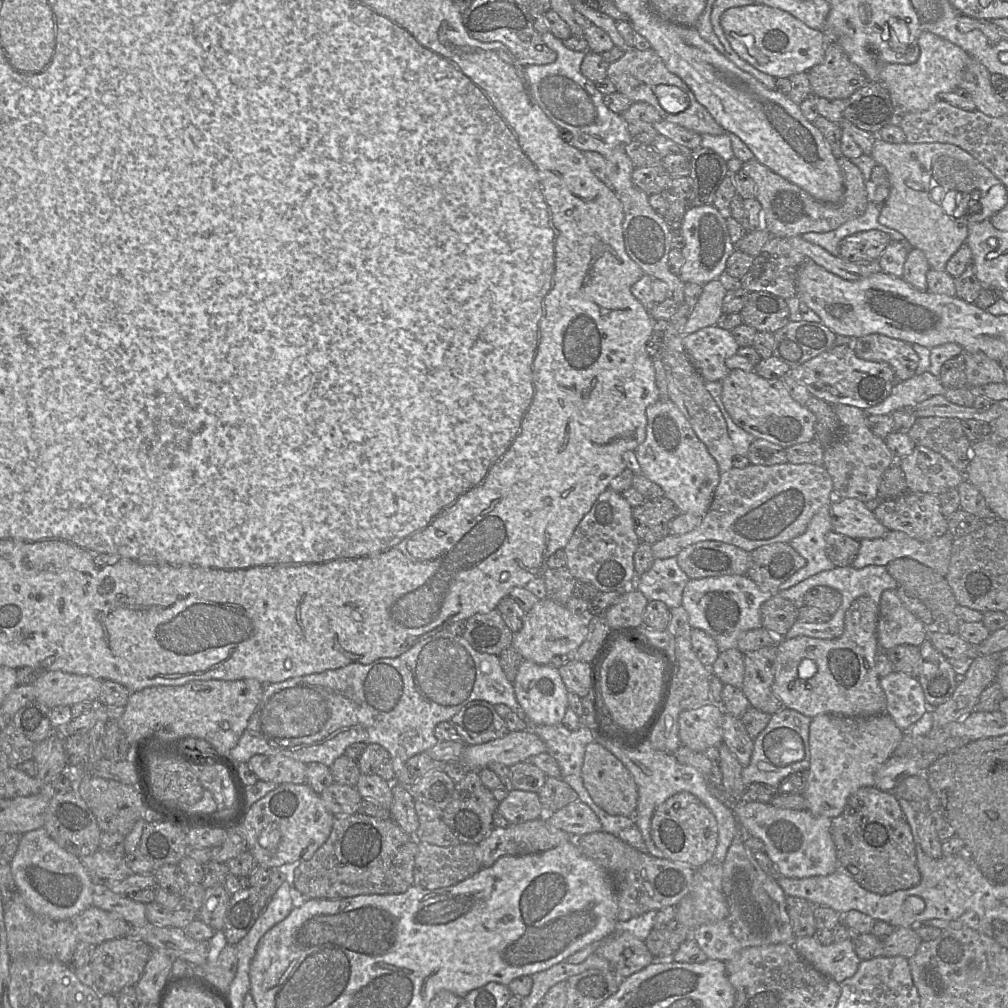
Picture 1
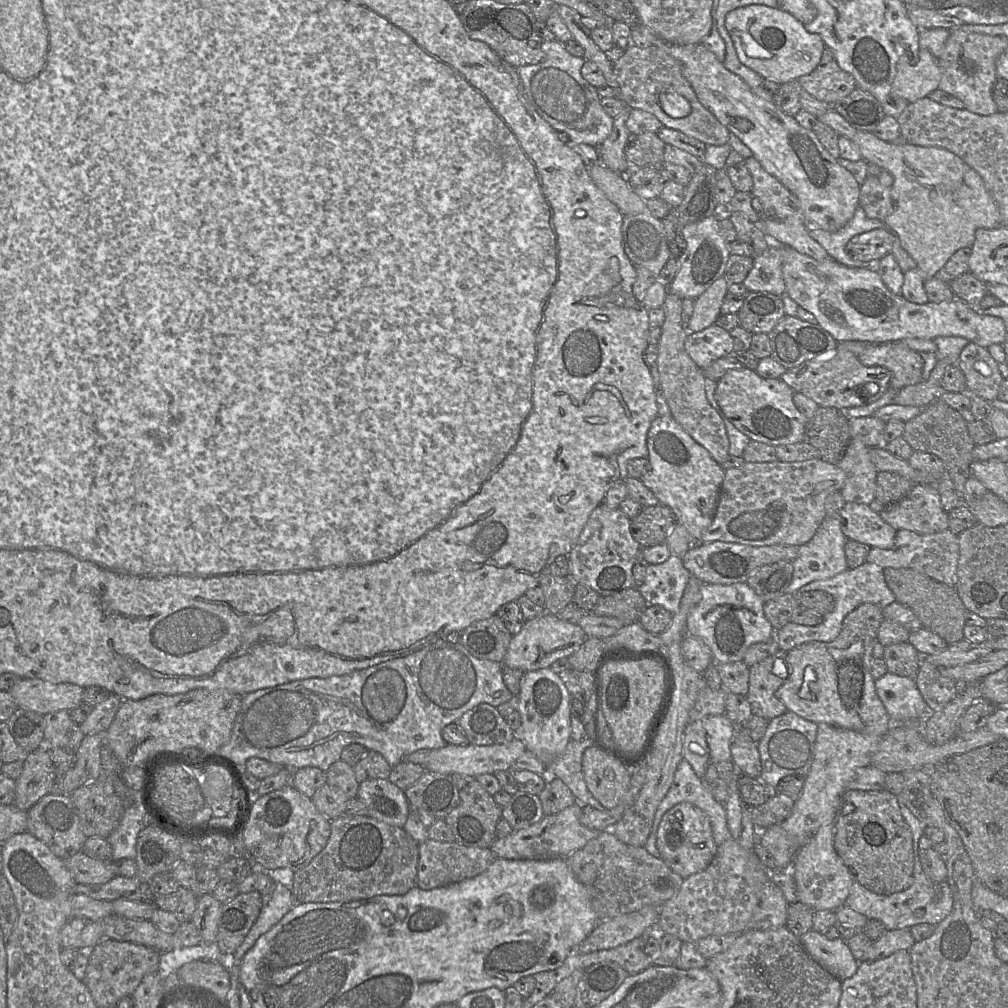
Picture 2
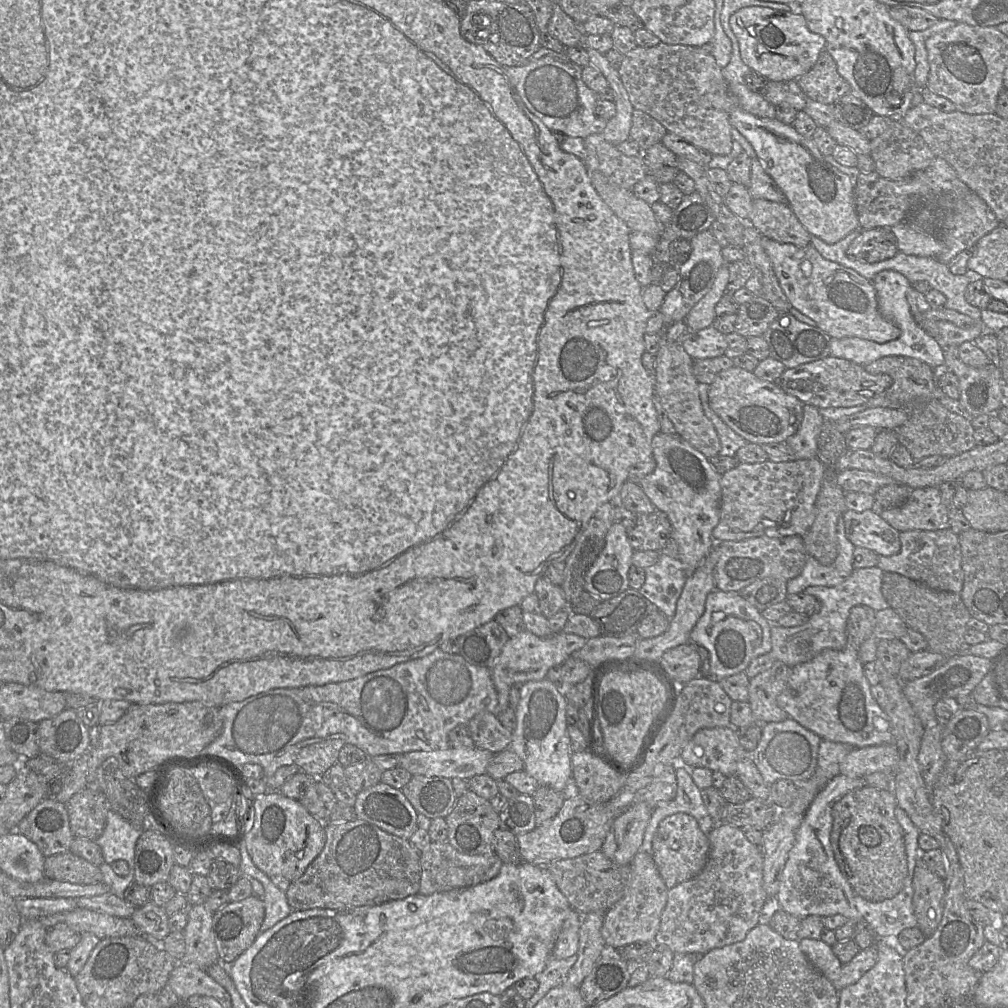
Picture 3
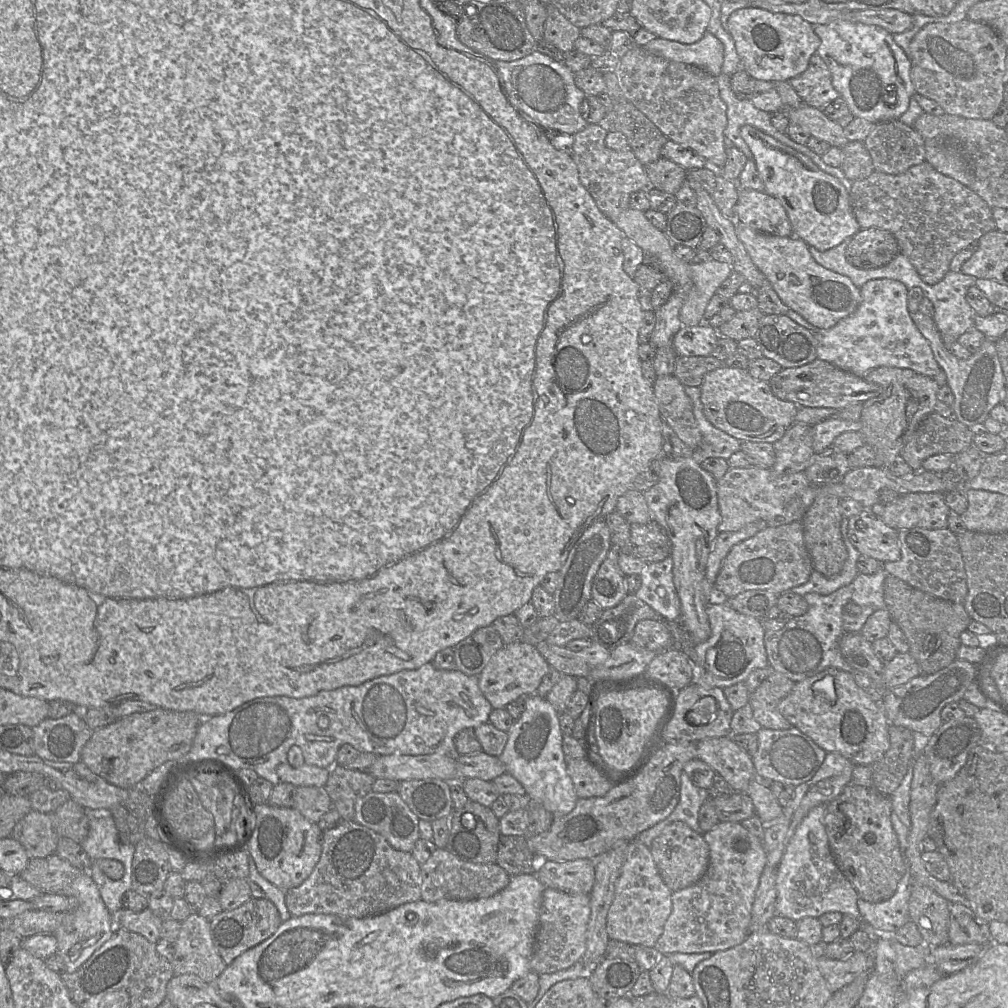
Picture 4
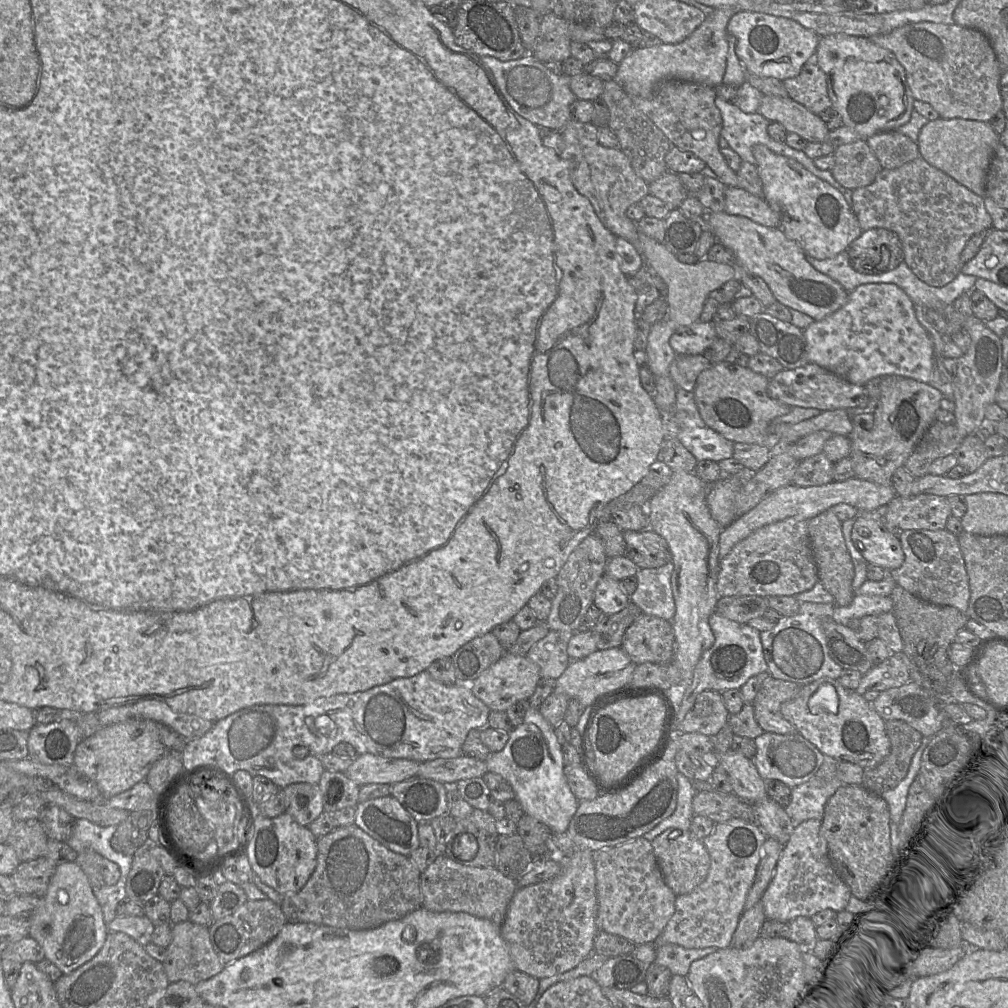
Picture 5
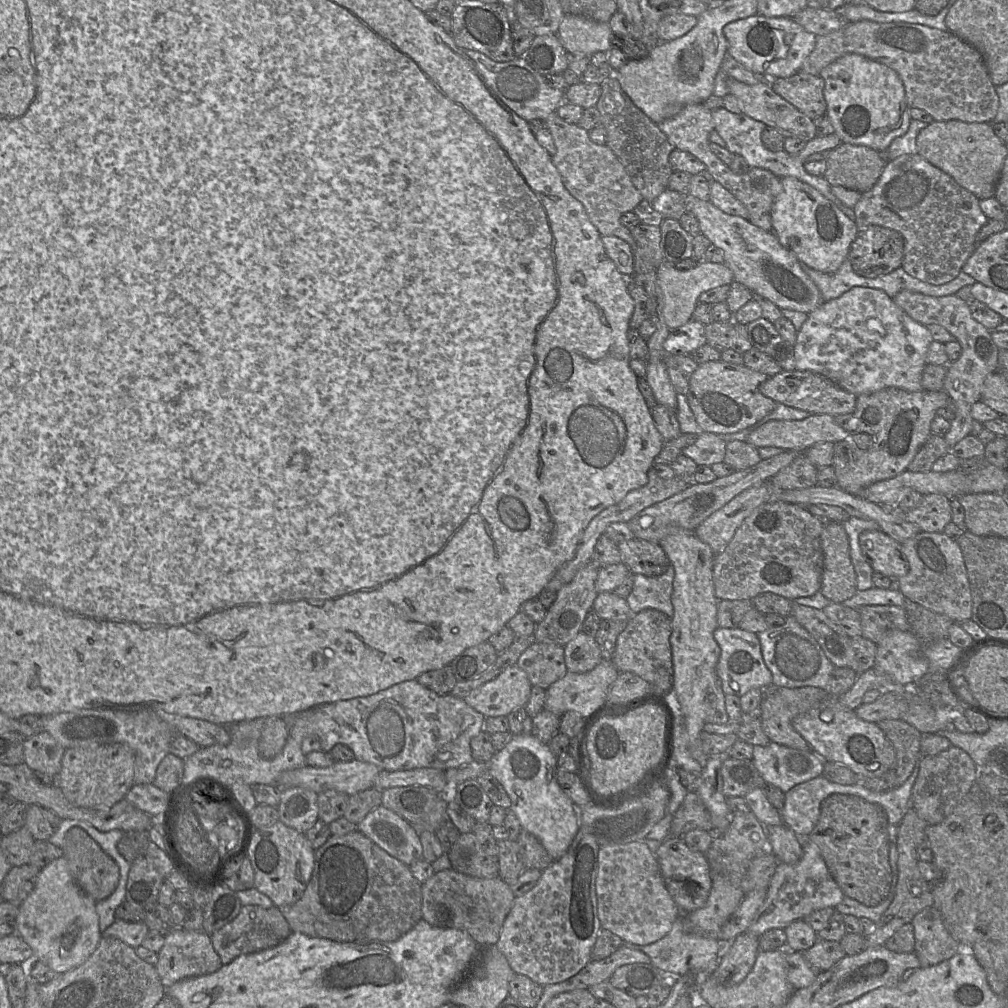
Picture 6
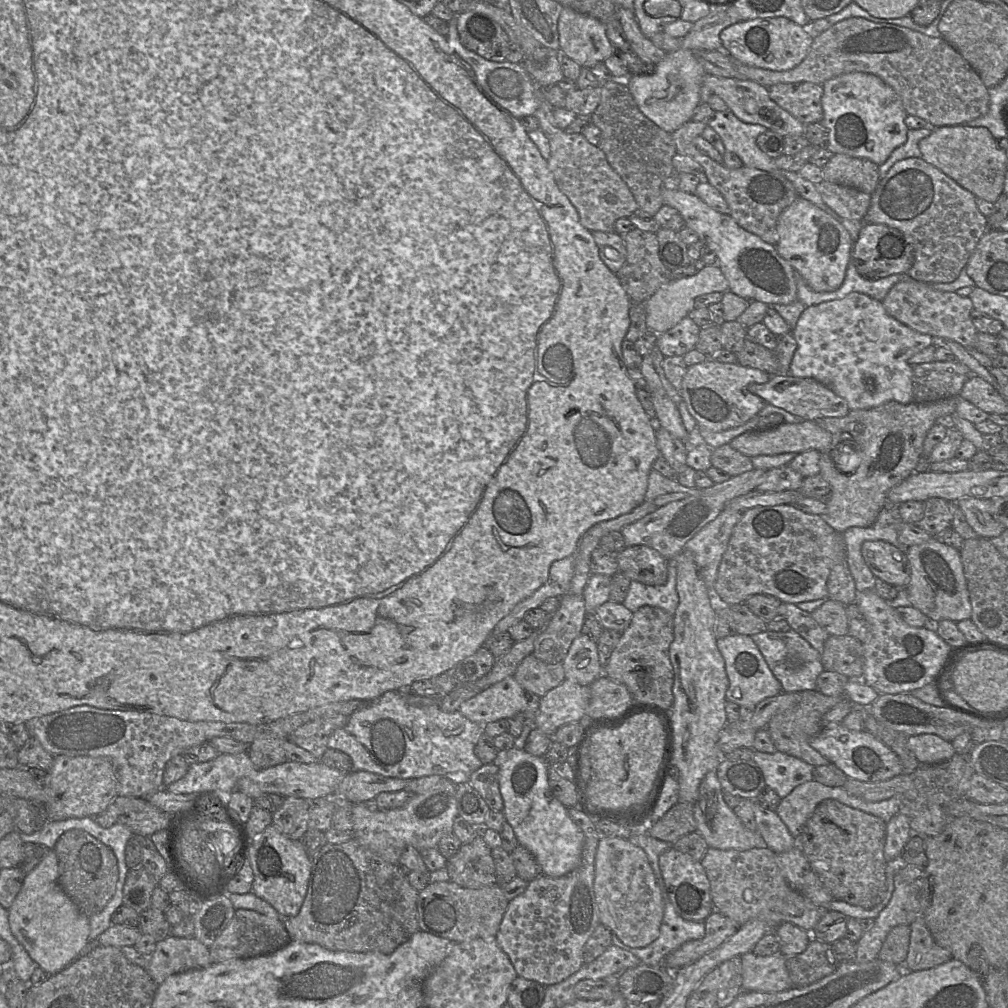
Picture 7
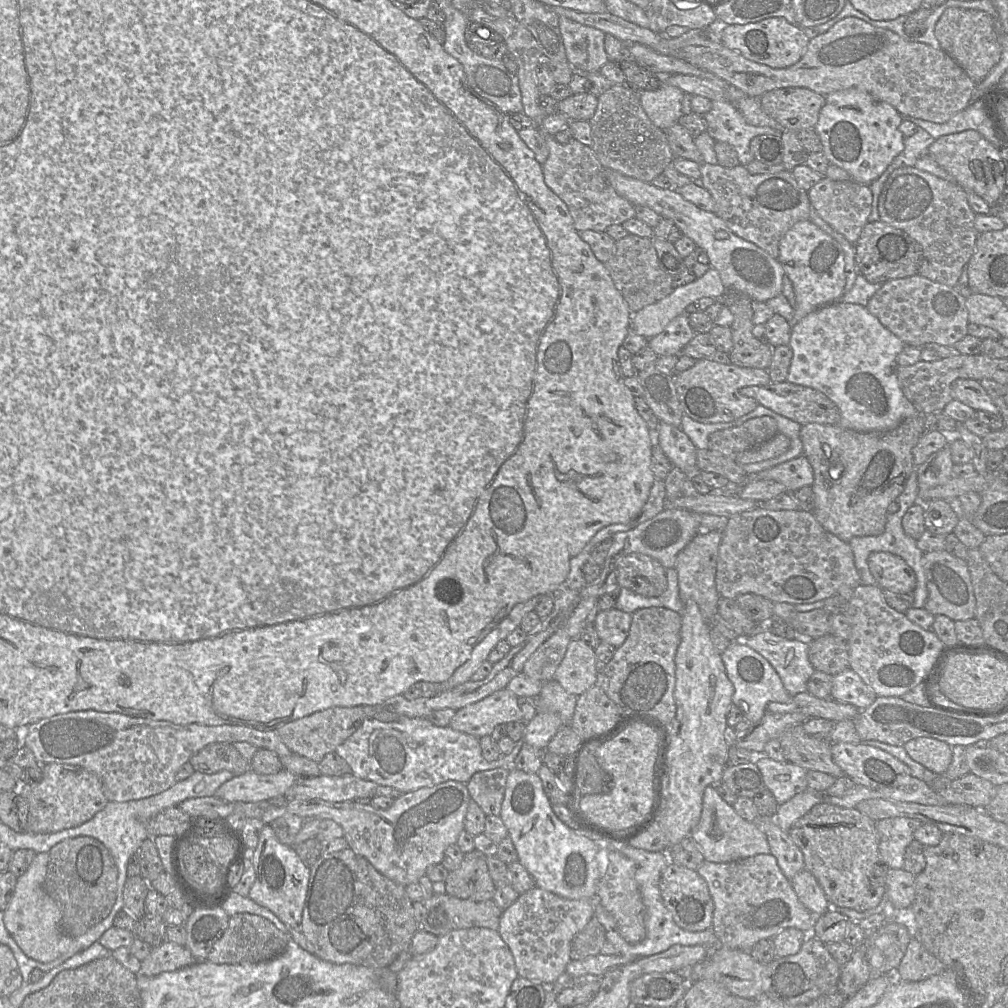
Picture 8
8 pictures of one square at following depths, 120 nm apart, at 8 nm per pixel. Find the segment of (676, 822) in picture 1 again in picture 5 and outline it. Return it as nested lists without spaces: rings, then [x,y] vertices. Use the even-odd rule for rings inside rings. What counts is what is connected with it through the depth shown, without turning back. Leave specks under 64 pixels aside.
[[[669,828],[657,836],[651,844],[664,882],[676,896],[692,892],[706,879],[710,857],[703,842],[690,830]]]

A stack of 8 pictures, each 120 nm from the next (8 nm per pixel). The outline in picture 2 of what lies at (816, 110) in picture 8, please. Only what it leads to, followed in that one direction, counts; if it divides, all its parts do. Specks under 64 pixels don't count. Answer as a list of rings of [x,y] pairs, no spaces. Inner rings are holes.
[[[825,47],[818,66],[809,74],[798,78],[801,87],[816,99],[835,104],[837,101],[849,95],[856,89],[857,83],[854,77],[848,72],[842,70],[829,47]]]

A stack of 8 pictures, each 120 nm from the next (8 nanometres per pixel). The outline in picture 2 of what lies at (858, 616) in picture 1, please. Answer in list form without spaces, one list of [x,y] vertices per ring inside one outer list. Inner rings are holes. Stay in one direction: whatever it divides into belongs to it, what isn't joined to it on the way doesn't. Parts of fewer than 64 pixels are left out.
[[[863,603],[845,616],[840,634],[835,640],[807,642],[787,651],[791,674],[775,691],[776,698],[785,704],[788,711],[816,724],[826,723],[867,735],[884,736],[893,722],[876,693],[875,679],[871,675],[873,646],[882,620],[882,609],[871,603]]]

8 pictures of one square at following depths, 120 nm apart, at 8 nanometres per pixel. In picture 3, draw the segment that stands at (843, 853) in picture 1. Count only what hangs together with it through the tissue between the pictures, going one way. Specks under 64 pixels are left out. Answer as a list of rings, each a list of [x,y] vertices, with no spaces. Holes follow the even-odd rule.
[[[863,786],[848,792],[832,808],[830,843],[834,858],[855,895],[870,902],[881,902],[895,897],[904,887],[907,876],[907,855],[904,831],[895,816],[896,797],[892,790]]]

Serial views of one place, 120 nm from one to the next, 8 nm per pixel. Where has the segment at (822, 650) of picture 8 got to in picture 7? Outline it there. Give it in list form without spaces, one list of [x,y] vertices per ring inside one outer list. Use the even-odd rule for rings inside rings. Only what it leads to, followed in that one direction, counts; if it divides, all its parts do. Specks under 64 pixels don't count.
[[[849,635],[829,636],[820,656],[824,670],[845,675],[849,680],[862,680],[863,643],[856,638]]]

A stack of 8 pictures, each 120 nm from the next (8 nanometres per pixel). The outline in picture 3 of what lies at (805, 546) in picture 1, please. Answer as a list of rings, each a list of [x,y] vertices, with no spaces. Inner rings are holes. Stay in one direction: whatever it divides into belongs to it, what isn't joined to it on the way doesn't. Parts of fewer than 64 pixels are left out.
[[[839,517],[837,522],[838,555],[835,561],[825,566],[808,555],[802,572],[787,582],[789,595],[803,592],[809,586],[833,587],[841,584],[851,575],[855,546],[847,539],[844,529],[843,517]]]

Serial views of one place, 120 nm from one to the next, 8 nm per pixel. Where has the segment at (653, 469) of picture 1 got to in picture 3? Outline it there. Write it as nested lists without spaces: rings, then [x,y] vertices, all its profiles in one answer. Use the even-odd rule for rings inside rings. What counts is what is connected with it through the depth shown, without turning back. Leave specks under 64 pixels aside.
[[[662,432],[656,434],[652,439],[652,457],[656,462],[655,470],[642,479],[640,486],[657,510],[668,516],[672,526],[671,538],[675,539],[679,548],[678,559],[689,577],[716,543],[712,537],[712,531],[720,517],[722,475],[714,470],[708,458],[677,434],[669,435]]]

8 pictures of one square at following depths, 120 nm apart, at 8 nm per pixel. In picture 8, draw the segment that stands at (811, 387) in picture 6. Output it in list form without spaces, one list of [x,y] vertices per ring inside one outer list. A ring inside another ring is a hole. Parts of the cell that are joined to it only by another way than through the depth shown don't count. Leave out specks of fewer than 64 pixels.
[[[788,381],[781,383],[771,382],[766,386],[748,386],[742,388],[740,393],[743,396],[754,398],[761,406],[802,426],[811,423],[838,424],[840,419],[838,407],[824,393],[813,388],[792,384]]]

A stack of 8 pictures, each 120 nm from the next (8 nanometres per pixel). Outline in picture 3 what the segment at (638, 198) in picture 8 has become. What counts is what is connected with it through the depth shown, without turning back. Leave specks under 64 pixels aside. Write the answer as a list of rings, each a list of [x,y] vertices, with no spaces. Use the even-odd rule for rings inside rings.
[[[763,237],[762,246],[791,306],[811,318],[831,338],[857,337],[885,343],[899,337],[899,328],[885,320],[879,312],[872,281],[850,268],[823,258],[811,244],[798,247]]]

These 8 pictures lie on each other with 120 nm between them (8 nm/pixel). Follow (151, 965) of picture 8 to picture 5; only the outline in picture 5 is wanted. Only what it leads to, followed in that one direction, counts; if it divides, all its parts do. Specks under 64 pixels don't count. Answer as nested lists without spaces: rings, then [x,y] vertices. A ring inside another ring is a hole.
[[[186,920],[172,924],[172,940],[166,948],[166,958],[163,961],[164,970],[170,983],[187,981],[193,985],[207,980],[220,973],[225,965],[214,951],[210,941],[208,927]]]

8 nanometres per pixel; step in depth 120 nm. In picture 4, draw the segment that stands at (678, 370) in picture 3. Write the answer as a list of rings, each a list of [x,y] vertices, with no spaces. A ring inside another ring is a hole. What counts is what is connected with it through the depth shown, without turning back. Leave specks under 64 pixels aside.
[[[674,375],[657,376],[653,391],[661,418],[682,442],[696,450],[702,442],[702,434],[693,413],[692,400],[685,392],[685,386]]]

